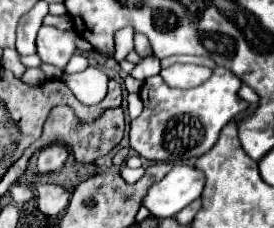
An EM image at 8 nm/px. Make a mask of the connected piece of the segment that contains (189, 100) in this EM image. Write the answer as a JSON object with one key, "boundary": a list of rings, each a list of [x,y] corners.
{"boundary":[[[215,67],[211,79],[207,79],[203,85],[193,89],[167,87],[167,83],[159,75],[145,79],[141,89],[145,107],[143,113],[131,121],[131,131],[129,131],[131,147],[145,159],[169,161],[169,163],[203,155],[213,147],[213,143],[219,137],[219,131],[235,115],[247,109],[247,103],[237,95],[239,87],[241,87],[239,77],[223,67]]]}

